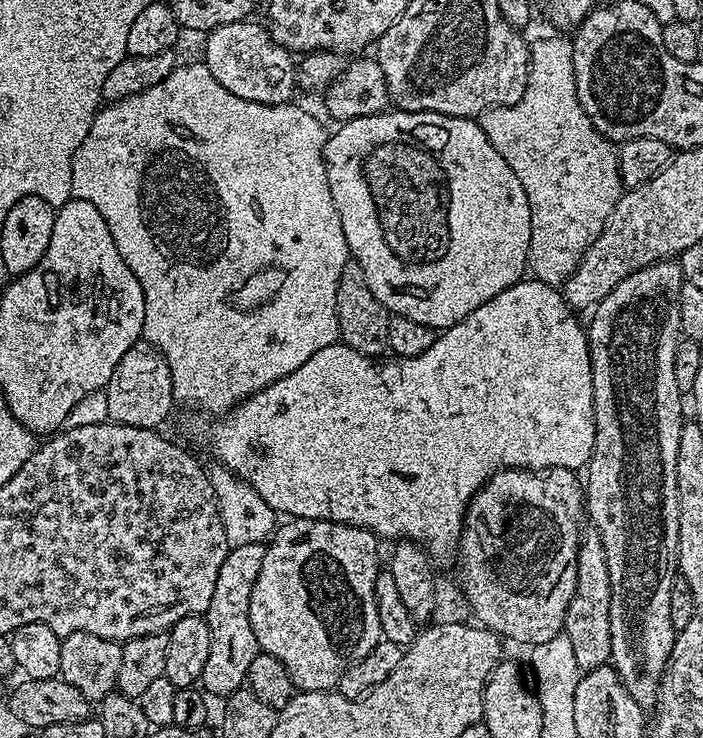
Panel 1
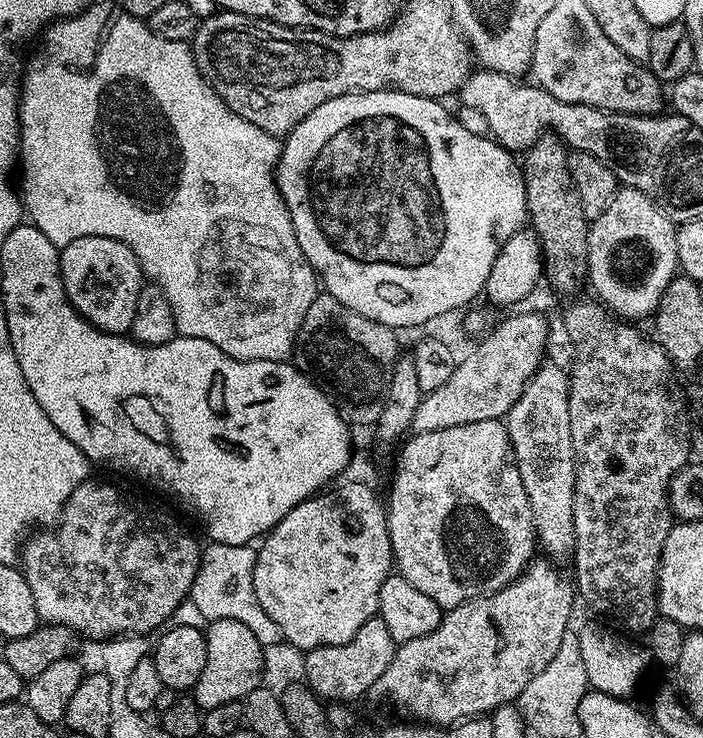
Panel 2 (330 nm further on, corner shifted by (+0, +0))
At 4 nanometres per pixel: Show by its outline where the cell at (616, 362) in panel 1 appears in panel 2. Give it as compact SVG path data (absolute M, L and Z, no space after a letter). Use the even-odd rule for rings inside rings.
M621 187L614 194L614 198L610 202L610 206L606 206L606 210L602 210L602 214L598 214L596 220L591 221L588 229L588 279L587 283L592 284L592 288L597 292L599 303L608 309L613 317L619 318L624 322L637 322L636 320L644 320L655 313L658 302L662 302L662 294L666 294L666 286L670 286L670 282L678 274L680 263L678 262L678 242L676 241L677 225L670 217L660 209L657 204L652 201L646 194L642 194L642 190L634 190L633 188Z

